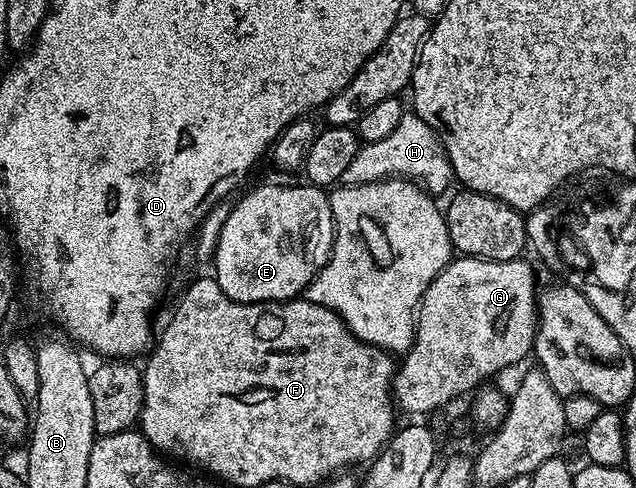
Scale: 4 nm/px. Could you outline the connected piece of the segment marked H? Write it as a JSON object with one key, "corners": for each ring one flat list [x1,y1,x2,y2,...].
{"corners":[[405,112,402,120,398,120,398,128,394,128,386,140,361,145,354,160,350,160,350,165,346,167,346,172,342,172,340,182,345,186,361,186,371,182,381,183,385,178,402,178,414,182,436,196,440,196,448,185,453,185,452,165,444,141,415,112]]}

